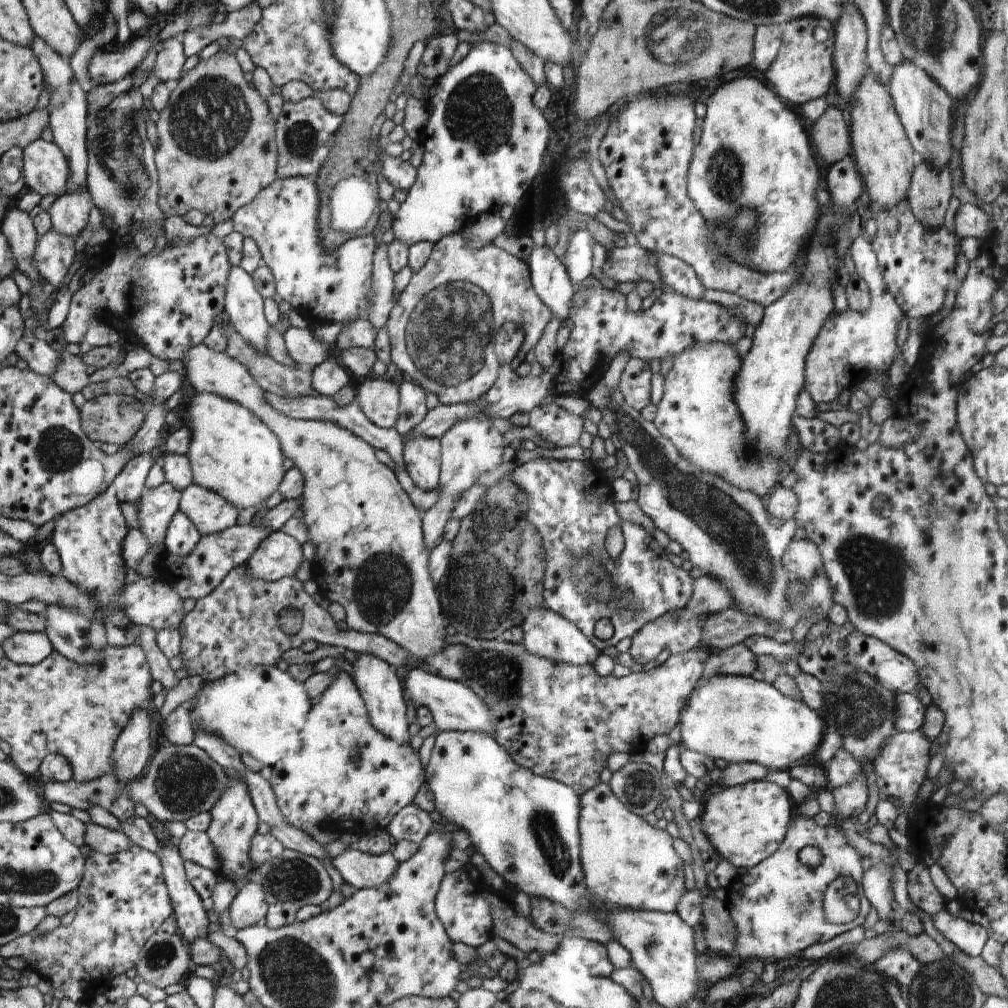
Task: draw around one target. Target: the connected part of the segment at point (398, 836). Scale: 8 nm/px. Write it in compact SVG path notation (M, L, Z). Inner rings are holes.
M412 802L396 814L387 831L395 842L407 840L420 844L430 832L432 823L429 813Z

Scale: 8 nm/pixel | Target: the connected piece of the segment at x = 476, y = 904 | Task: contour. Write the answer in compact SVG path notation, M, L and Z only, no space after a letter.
M461 868L446 874L441 880L440 894L436 898L436 913L452 942L464 942L478 949L487 940L494 938L493 922L485 892L480 889L480 884L472 881Z

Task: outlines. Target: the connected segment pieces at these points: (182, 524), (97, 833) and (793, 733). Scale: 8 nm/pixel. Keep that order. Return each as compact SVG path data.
M178 509L168 525L164 548L167 554L183 557L193 552L201 538L197 526L194 526L193 521Z
M86 824L85 844L90 846L92 852L113 855L130 848L130 840L123 831L110 830L94 824Z
M716 675L709 678L708 682L703 685L698 684L690 693L690 696L687 698L686 709L684 709L682 713L679 719L681 732L680 742L682 742L686 749L708 755L713 760L720 758L720 760L726 760L728 763L760 763L767 769L771 768L772 770L788 771L792 761L800 760L800 758L810 756L810 754L814 755L818 745L822 742L822 737L825 732L830 730L823 718L802 700L797 701L796 699L784 696L773 684L768 684L766 681L757 681L751 676Z

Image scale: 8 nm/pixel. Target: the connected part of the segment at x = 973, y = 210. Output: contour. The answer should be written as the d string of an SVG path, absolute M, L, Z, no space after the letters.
M961 204L955 214L955 234L961 239L966 237L986 239L990 236L988 216L976 205Z

